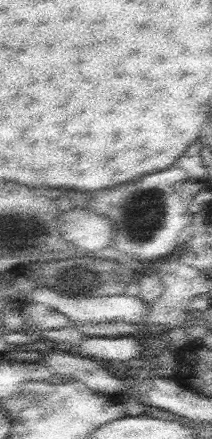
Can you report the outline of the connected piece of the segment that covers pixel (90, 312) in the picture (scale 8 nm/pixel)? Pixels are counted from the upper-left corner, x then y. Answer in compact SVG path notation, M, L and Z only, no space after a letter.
M38 288L33 291L31 298L27 302L49 304L53 309L64 313L77 327L83 324L111 323L112 321L121 321L127 324L141 324L145 322L145 314L150 310L151 304L141 301L139 297L129 297L129 295L111 295L107 297L69 297L61 293L58 289Z

